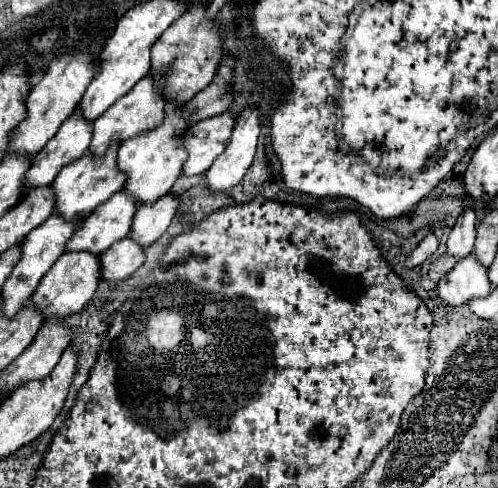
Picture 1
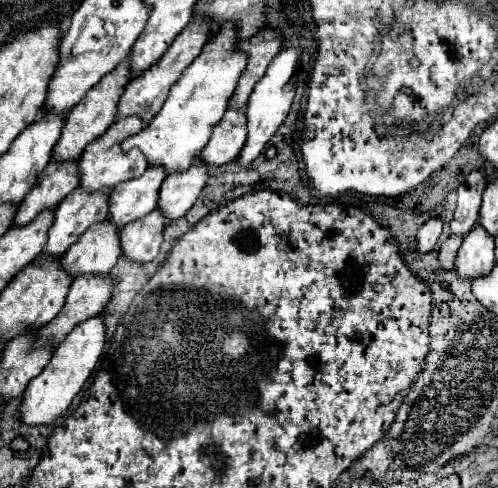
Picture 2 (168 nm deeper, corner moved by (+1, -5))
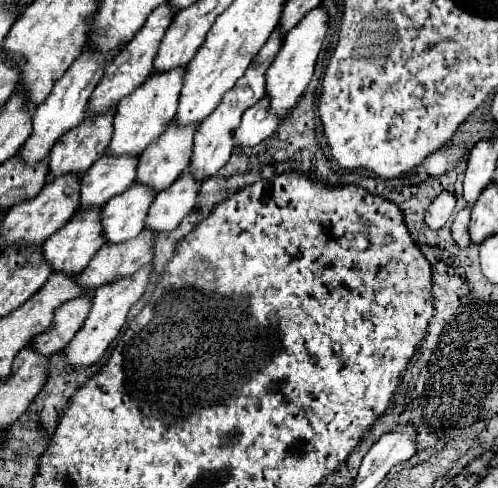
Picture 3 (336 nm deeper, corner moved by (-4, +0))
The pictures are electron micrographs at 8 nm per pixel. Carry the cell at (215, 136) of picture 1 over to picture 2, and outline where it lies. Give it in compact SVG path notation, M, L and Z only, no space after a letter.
M228 110L220 124L216 124L210 142L202 150L202 160L212 166L222 166L236 160L246 144L246 134L244 110Z

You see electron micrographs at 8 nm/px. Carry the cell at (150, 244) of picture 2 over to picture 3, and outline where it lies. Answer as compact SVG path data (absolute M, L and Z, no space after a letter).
M181 173L167 191L161 191L155 197L145 217L145 227L155 231L157 235L175 231L181 219L193 209L197 201L197 191L199 185L193 183L193 177L189 173Z

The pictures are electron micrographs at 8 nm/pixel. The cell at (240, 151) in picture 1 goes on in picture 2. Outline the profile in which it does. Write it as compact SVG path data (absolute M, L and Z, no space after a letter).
M284 48L284 50L280 50L274 56L274 60L270 62L270 66L266 68L266 74L254 84L254 90L252 90L248 106L246 106L248 140L246 140L244 150L240 152L240 158L236 160L236 164L240 168L246 168L246 164L250 164L252 160L258 158L258 154L264 150L266 142L276 134L276 130L286 120L286 116L290 112L290 106L292 106L294 90L296 90L296 68L298 68L300 54L302 54L300 48Z

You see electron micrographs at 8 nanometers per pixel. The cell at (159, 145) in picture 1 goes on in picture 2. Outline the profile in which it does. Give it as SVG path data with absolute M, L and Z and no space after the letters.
M232 20L224 22L216 36L212 36L198 58L182 72L178 82L170 88L170 94L162 106L162 110L154 116L154 120L136 136L130 136L122 148L130 150L138 146L144 156L148 158L148 164L162 164L164 170L170 172L182 172L190 166L192 156L200 154L200 150L208 144L212 128L222 120L224 112L228 110L228 102L236 90L236 84L246 68L248 56L238 50L236 46L236 24Z

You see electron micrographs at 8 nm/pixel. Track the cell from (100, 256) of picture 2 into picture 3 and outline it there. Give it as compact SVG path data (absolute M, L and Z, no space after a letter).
M133 183L125 193L109 199L101 207L101 227L105 243L123 243L137 237L145 227L145 215L153 203L153 191Z

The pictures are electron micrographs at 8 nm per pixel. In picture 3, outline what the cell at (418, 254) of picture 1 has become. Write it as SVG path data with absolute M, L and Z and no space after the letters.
M443 191L441 195L437 195L437 199L431 203L431 207L429 207L427 213L425 213L425 223L427 223L427 227L433 229L433 231L435 231L435 229L441 229L441 227L447 223L447 219L451 217L453 207L455 207L455 197L453 197L453 193Z

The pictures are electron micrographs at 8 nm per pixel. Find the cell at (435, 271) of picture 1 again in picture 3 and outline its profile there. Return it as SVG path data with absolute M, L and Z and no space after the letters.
M465 207L457 213L453 225L451 225L451 237L453 237L453 243L457 243L457 247L469 247L471 241L469 241L469 233L467 233L467 227L469 227L469 215L471 215L471 209Z

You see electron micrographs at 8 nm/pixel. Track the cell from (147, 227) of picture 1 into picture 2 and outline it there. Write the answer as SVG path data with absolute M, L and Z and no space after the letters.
M194 156L188 172L172 172L162 182L158 208L164 212L166 220L178 220L184 216L196 198L200 196L204 184L208 182L208 170L200 156Z

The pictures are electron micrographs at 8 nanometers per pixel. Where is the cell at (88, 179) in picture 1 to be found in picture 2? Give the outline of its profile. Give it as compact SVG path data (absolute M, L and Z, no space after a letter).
M126 116L126 118L116 118L116 122L94 142L86 146L80 158L80 186L84 190L100 190L100 188L114 188L120 182L126 182L130 178L140 176L148 168L148 160L142 156L138 148L132 148L124 152L120 146L126 138L138 134L142 128L146 128L146 122L140 120L140 116Z

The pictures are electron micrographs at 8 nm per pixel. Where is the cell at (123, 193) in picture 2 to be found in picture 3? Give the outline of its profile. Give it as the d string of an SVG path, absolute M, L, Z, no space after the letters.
M171 123L169 129L141 153L135 181L153 193L169 189L189 165L195 131L197 127L179 129Z

